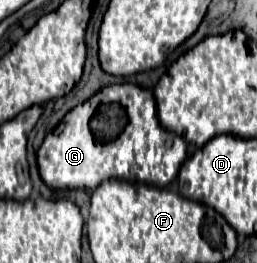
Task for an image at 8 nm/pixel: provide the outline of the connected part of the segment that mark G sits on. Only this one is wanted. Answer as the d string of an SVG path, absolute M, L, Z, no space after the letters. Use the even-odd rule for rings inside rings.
M111 84L93 94L83 104L75 106L65 118L51 130L37 152L39 174L49 188L85 188L95 190L101 182L119 178L127 182L145 182L159 188L171 184L177 176L187 154L187 144L181 136L163 130L157 120L157 104L151 90L135 84ZM103 104L119 104L125 110L125 128L117 132L113 140L93 144L93 130L89 126L93 114Z

